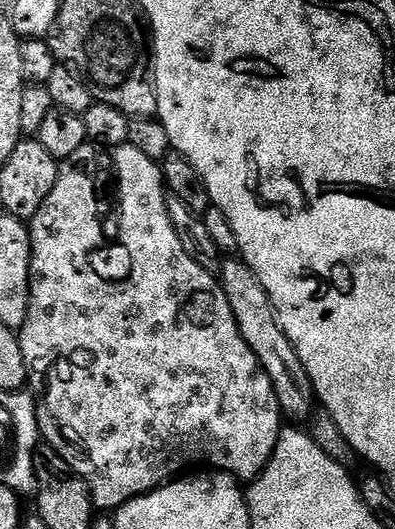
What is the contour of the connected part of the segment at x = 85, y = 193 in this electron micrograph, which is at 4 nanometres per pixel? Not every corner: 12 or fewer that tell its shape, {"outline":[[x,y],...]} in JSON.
{"outline":[[63,162],[18,335],[41,438],[113,513],[284,426],[161,166],[118,240]]}

